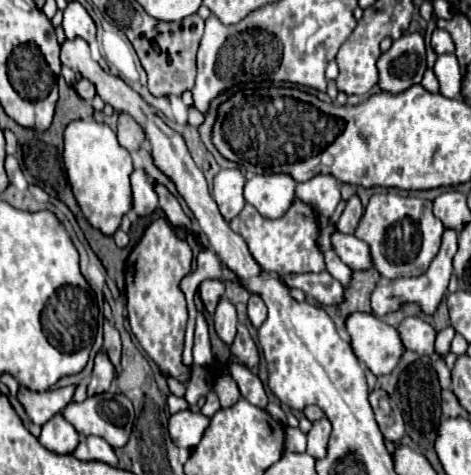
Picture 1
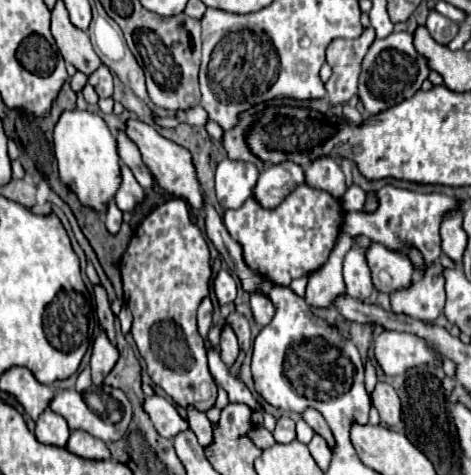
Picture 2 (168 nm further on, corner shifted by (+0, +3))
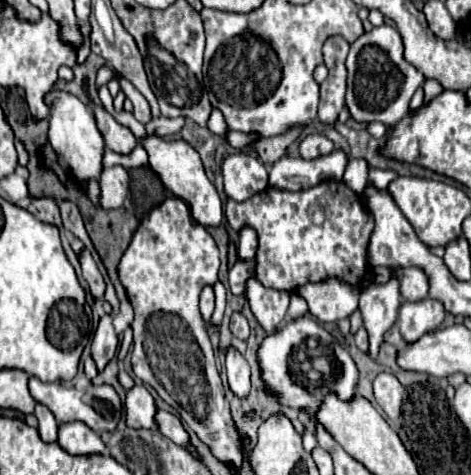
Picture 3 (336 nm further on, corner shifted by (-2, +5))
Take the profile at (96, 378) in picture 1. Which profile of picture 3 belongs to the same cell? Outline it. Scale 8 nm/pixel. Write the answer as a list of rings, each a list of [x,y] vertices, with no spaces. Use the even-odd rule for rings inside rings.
[[[104,315],[92,339],[92,357],[96,361],[98,371],[102,371],[106,363],[116,357],[116,349],[118,349],[118,337],[112,327],[112,315]]]

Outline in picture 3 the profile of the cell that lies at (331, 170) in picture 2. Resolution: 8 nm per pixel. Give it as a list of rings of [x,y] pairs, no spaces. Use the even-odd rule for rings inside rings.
[[[310,133],[310,135],[306,135],[306,137],[300,141],[298,151],[300,151],[300,157],[304,157],[304,159],[314,159],[314,157],[332,153],[332,151],[334,151],[334,143],[332,143],[326,135]]]

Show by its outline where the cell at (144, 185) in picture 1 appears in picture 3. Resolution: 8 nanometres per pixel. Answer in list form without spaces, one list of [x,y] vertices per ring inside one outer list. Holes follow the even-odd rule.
[[[120,165],[104,169],[100,179],[100,207],[104,209],[118,209],[122,207],[126,195],[128,195],[128,171]]]

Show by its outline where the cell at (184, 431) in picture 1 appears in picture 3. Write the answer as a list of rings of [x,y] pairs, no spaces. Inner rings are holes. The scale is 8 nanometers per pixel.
[[[134,385],[132,389],[126,391],[124,411],[126,411],[126,425],[128,427],[132,427],[132,429],[142,429],[142,427],[144,429],[158,429],[154,423],[156,403],[144,385]]]

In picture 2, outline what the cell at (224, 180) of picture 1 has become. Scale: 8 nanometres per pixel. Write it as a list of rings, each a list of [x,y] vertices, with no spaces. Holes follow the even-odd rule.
[[[224,159],[216,169],[216,197],[220,207],[238,209],[252,195],[258,169],[246,161]]]

